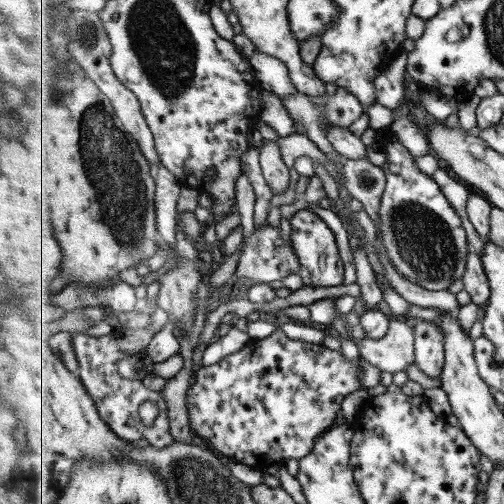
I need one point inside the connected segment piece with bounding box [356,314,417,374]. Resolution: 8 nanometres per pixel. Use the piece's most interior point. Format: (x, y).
(393, 353)

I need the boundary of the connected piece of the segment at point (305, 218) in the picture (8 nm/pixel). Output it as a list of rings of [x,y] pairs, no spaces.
[[[300,209],[289,220],[291,238],[301,261],[301,272],[305,286],[339,286],[345,282],[345,266],[337,250],[335,232],[325,220],[313,210]]]

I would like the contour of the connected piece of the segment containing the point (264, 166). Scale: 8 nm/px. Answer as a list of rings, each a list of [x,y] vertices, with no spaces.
[[[262,140],[259,148],[259,163],[266,181],[274,190],[274,195],[285,194],[291,184],[289,166],[283,158],[279,143]]]

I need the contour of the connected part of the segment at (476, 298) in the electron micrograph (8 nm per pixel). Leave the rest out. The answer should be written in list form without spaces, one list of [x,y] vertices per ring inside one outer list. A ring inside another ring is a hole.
[[[473,250],[468,252],[466,273],[462,276],[464,290],[471,296],[472,302],[479,308],[487,306],[491,297],[491,285],[489,277],[482,263],[482,257]]]

